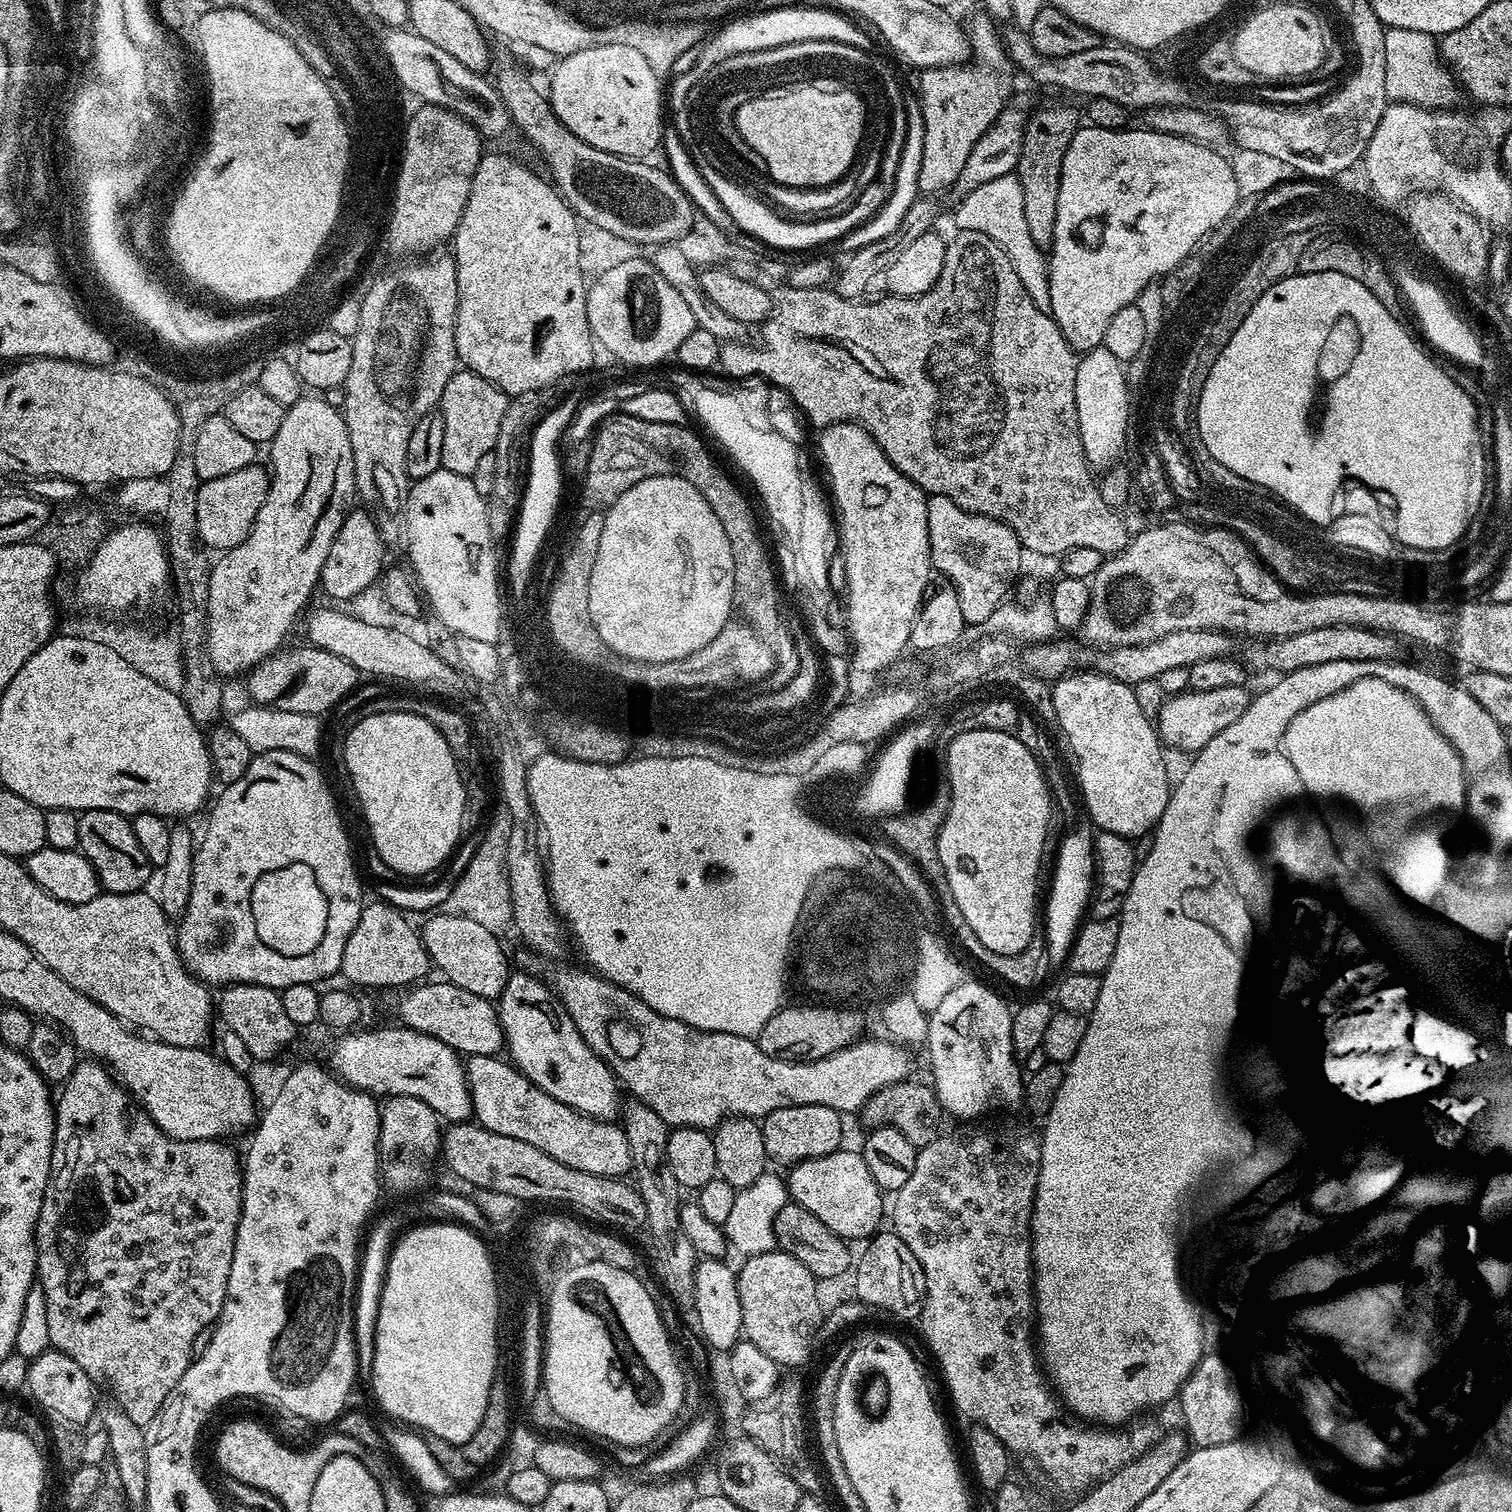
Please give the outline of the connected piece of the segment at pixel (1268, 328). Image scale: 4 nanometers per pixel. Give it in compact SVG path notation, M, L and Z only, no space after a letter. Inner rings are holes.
M1304 276L1304 280L1288 280L1288 284L1272 288L1272 292L1258 298L1242 318L1241 324L1218 354L1201 388L1194 423L1200 433L1201 443L1214 459L1257 489L1271 494L1297 514L1321 515L1324 511L1326 486L1345 470L1353 474L1366 474L1366 478L1373 482L1383 482L1400 499L1400 532L1396 540L1408 548L1438 551L1439 548L1450 547L1464 535L1485 503L1485 499L1480 497L1480 466L1486 460L1486 453L1482 446L1476 444L1472 411L1472 404L1464 400L1464 391L1452 388L1452 384L1448 384L1448 380L1444 380L1444 376L1440 376L1440 372L1436 372L1436 368L1432 368L1432 364L1428 364L1428 360L1424 360L1424 356L1420 356L1420 352L1408 344L1408 336L1404 336L1404 332L1392 324L1392 316L1388 316L1388 312L1384 312L1384 308L1380 308L1380 304L1376 304L1376 300L1372 300L1364 288L1360 288L1360 284L1344 280L1344 276Z

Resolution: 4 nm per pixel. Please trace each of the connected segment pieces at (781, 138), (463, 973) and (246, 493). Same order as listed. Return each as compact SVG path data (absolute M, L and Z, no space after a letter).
M803 88L795 94L776 96L767 102L757 102L744 107L737 107L734 113L735 131L738 136L749 136L752 145L762 153L762 158L768 160L770 172L778 177L780 182L809 183L816 182L820 186L834 184L853 167L855 158L862 148L865 130L858 130L858 116L866 114L866 104L861 97L853 93L850 96L831 96L826 90L808 90Z
M448 910L441 916L429 915L424 928L419 929L424 949L433 965L438 969L445 981L454 986L462 986L462 990L470 990L470 994L478 994L478 998L495 1001L504 992L504 987L510 975L508 956L500 945L501 937L478 926L470 918L453 915Z
M259 463L248 464L234 474L222 474L222 478L205 480L197 494L197 534L200 543L209 549L227 550L238 546L250 534L262 502L266 502L270 472Z

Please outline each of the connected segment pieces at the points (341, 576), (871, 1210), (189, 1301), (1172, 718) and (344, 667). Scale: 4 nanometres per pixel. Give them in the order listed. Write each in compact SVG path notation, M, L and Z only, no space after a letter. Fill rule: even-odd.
M352 510L344 517L344 524L338 530L330 546L330 554L320 571L319 587L322 592L324 588L325 594L336 600L352 600L359 592L366 591L375 580L377 583L381 579L382 569L385 567L386 545L380 539L380 528L371 511L363 511Z
M837 1150L795 1165L789 1171L792 1173L786 1176L787 1195L810 1210L810 1214L814 1214L814 1218L818 1218L834 1235L848 1242L863 1241L881 1227L880 1219L886 1216L886 1200L874 1178L870 1178L870 1170L866 1170L866 1162L859 1151L844 1151Z
M88 1058L77 1063L76 1068L70 1074L70 1078L64 1081L58 1092L58 1099L54 1104L56 1114L56 1140L52 1143L52 1169L48 1175L48 1185L46 1186L46 1194L42 1202L42 1210L36 1219L36 1270L38 1273L38 1285L48 1300L46 1306L47 1325L49 1326L49 1342L55 1351L61 1352L63 1356L69 1356L74 1362L78 1362L78 1366L82 1366L82 1370L86 1370L86 1374L91 1376L93 1381L100 1382L105 1380L108 1388L112 1391L115 1407L120 1408L126 1414L126 1418L130 1418L130 1422L141 1426L147 1426L154 1418L154 1414L158 1414L158 1410L162 1410L162 1402L166 1402L166 1398L170 1394L170 1390L174 1390L174 1386L178 1386L178 1382L182 1378L182 1374L186 1374L188 1365L192 1363L191 1343L202 1330L212 1328L216 1321L220 1318L220 1311L224 1305L226 1298L226 1286L230 1278L230 1262L234 1258L234 1242L236 1241L236 1227L240 1221L240 1199L244 1193L242 1188L239 1192L176 1192L176 1188L172 1188L172 1184L148 1184L148 1168L140 1168L140 1160L136 1160L136 1148L132 1148L132 1132L136 1132L136 1128L140 1128L140 1124L132 1124L132 1128L128 1128L128 1136L124 1136L124 1124L128 1124L128 1116L124 1116L124 1105L130 1102L130 1096L127 1091L114 1079L111 1071L103 1063L97 1062L95 1059Z
M1238 683L1234 686L1218 686L1214 690L1185 690L1169 695L1158 709L1154 720L1154 727L1161 741L1169 749L1181 748L1187 754L1201 752L1206 742L1214 738L1214 734L1222 734L1222 730L1226 730L1230 722L1242 718L1250 699L1250 692L1244 687L1243 683Z
M303 647L277 650L247 673L248 696L253 705L294 710L320 718L323 712L331 713L340 701L356 691L362 673L346 662L346 658L338 658L321 648Z

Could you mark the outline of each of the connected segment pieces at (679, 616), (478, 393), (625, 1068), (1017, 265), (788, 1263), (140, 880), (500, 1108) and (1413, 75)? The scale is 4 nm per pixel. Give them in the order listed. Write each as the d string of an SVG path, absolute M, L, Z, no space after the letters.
M679 474L651 476L638 486L630 486L626 494L622 494L605 514L605 525L602 526L602 542L598 542L598 558L594 562L594 574L590 578L590 618L593 629L605 643L626 659L641 660L646 663L664 663L671 660L682 660L695 651L701 651L707 643L714 642L719 631L732 619L732 597L734 592L734 554L730 554L730 538L726 538L726 530L722 530L722 522L718 522L718 514L702 498L697 488Z
M467 370L453 372L450 382L446 382L446 390L442 390L438 405L444 423L440 467L471 477L479 460L494 451L509 403L509 396L498 386L486 382L486 378Z
M568 968L565 972L560 972L556 976L556 984L554 983L554 991L563 1002L564 1008L570 1014L570 1018L574 1022L574 1026L578 1028L582 1034L582 1038L587 1044L594 1045L595 1051L599 1053L605 1064L612 1069L612 1075L616 1077L621 1085L624 1084L632 1091L631 1095L640 1103L645 1104L650 1110L654 1110L654 1114L658 1114L658 1118L662 1118L670 1126L678 1128L703 1128L705 1130L715 1129L718 1123L727 1117L747 1117L747 1118L763 1118L770 1116L774 1110L782 1110L786 1106L810 1106L811 1104L821 1104L822 1106L830 1106L835 1112L847 1114L847 1112L855 1113L863 1108L865 1102L871 1098L878 1090L898 1084L909 1079L908 1076L908 1056L903 1047L897 1043L890 1044L886 1040L867 1040L861 1038L855 1044L846 1047L841 1052L830 1054L821 1060L779 1060L773 1056L768 1056L761 1050L759 1043L755 1039L747 1036L735 1036L734 1034L718 1033L718 1032L702 1032L698 1028L691 1028L686 1022L675 1020L674 1018L666 1018L662 1014L658 1014L654 1010L650 1010L650 1006L646 1006L646 1002L642 1002L634 994L630 994L626 989L613 984L611 980L597 974L595 971L587 970L583 972L580 968Z
M1013 174L994 178L994 182L982 182L974 190L963 193L959 199L955 227L961 232L986 234L986 238L990 238L990 242L994 242L994 246L1001 248L1006 258L1010 258L1010 266L1014 266L1014 274L1018 274L1022 286L1026 286L1030 302L1034 302L1038 310L1051 313L1048 261L1042 255L1042 249L1030 238L1030 230L1026 227L1026 214L1023 213L1022 207L1022 186L1018 177Z
M773 1250L749 1256L745 1263L738 1268L736 1285L738 1286L739 1302L742 1307L742 1332L746 1339L762 1354L768 1354L778 1365L788 1370L800 1370L804 1363L812 1356L812 1339L818 1336L818 1321L822 1316L820 1300L816 1297L818 1281L815 1276L798 1262L789 1252Z
M89 808L78 815L78 851L94 866L104 892L130 894L139 892L147 880L153 879L154 865L146 858L138 838L134 838L131 819L123 812Z
M496 1056L467 1057L468 1092L472 1095L475 1123L494 1134L530 1142L530 1146L538 1146L538 1150L550 1154L550 1158L562 1162L562 1166L599 1176L624 1178L629 1175L630 1146L626 1146L626 1134L619 1123L595 1120L575 1112L570 1106L550 1098L550 1094L530 1082L511 1063L501 1060Z
M1388 28L1386 38L1386 94L1397 104L1417 104L1429 110L1448 110L1453 107L1458 84L1451 71L1440 59L1437 37L1422 30Z

